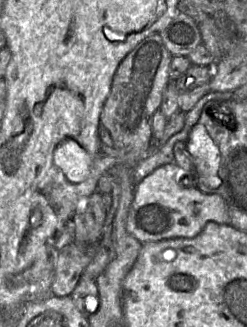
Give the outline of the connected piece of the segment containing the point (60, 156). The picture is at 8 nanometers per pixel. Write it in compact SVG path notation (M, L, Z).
M68 138L55 148L53 161L70 182L81 183L90 173L93 157L76 140Z

